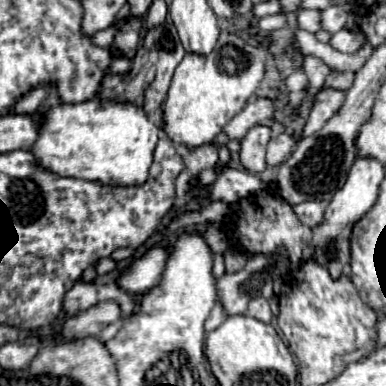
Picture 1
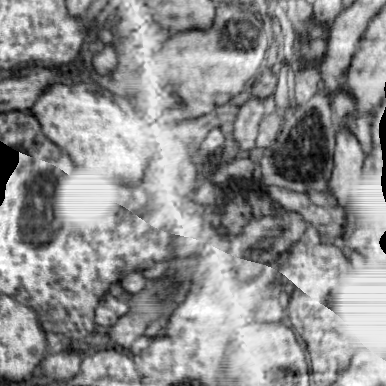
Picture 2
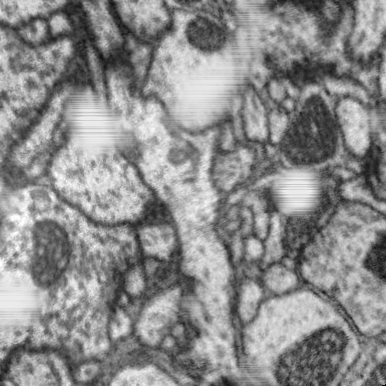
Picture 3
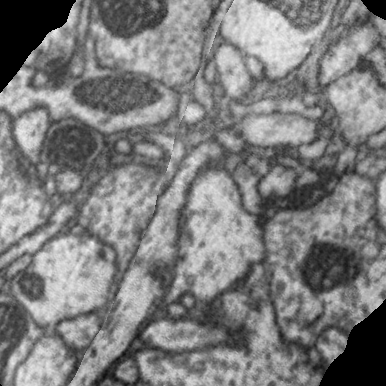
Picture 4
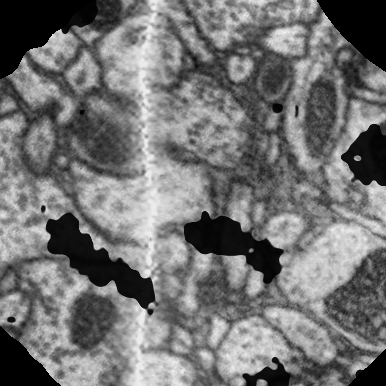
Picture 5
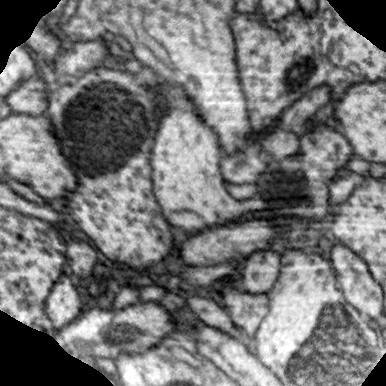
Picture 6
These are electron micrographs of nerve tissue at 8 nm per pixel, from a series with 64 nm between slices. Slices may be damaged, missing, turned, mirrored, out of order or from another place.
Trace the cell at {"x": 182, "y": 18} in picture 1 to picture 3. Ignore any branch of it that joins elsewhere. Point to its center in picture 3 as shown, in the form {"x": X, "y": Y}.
{"x": 142, "y": 8}

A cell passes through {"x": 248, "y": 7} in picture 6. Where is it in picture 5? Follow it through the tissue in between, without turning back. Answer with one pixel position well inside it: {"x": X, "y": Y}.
{"x": 9, "y": 282}

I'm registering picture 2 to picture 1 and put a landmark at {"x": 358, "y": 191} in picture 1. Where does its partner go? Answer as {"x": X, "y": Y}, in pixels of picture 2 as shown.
{"x": 346, "y": 178}

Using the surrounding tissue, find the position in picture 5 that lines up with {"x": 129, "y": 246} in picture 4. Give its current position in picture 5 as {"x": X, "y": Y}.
{"x": 160, "y": 124}

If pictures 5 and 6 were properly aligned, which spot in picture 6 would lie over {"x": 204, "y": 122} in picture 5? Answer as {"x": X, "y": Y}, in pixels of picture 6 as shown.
{"x": 130, "y": 216}

